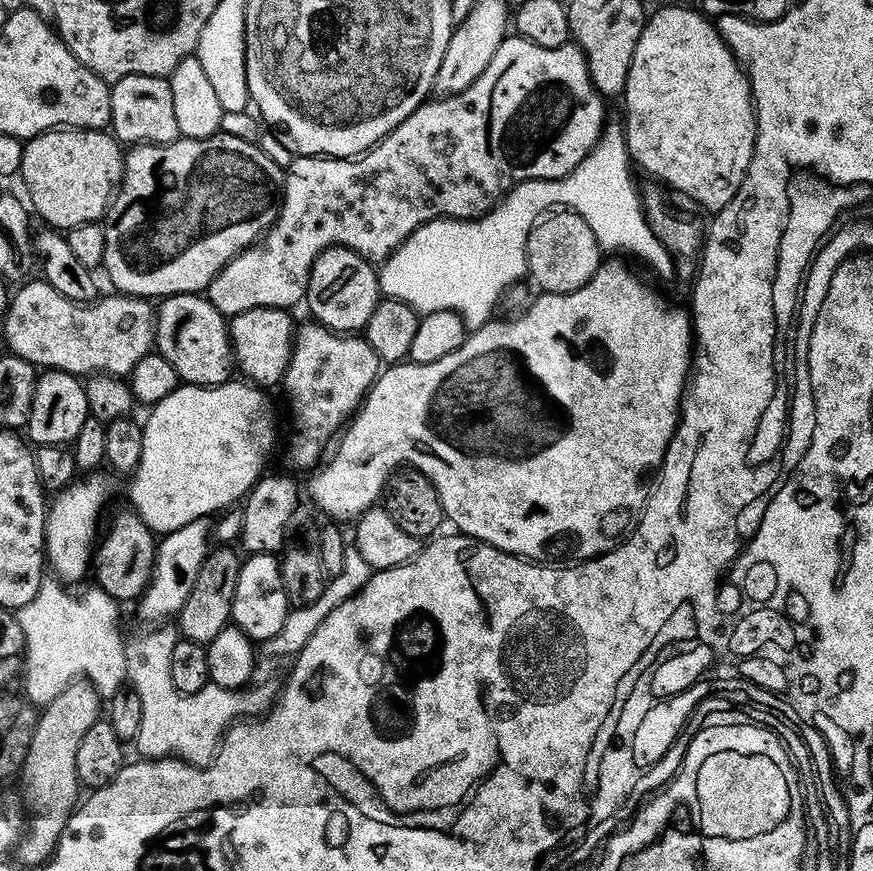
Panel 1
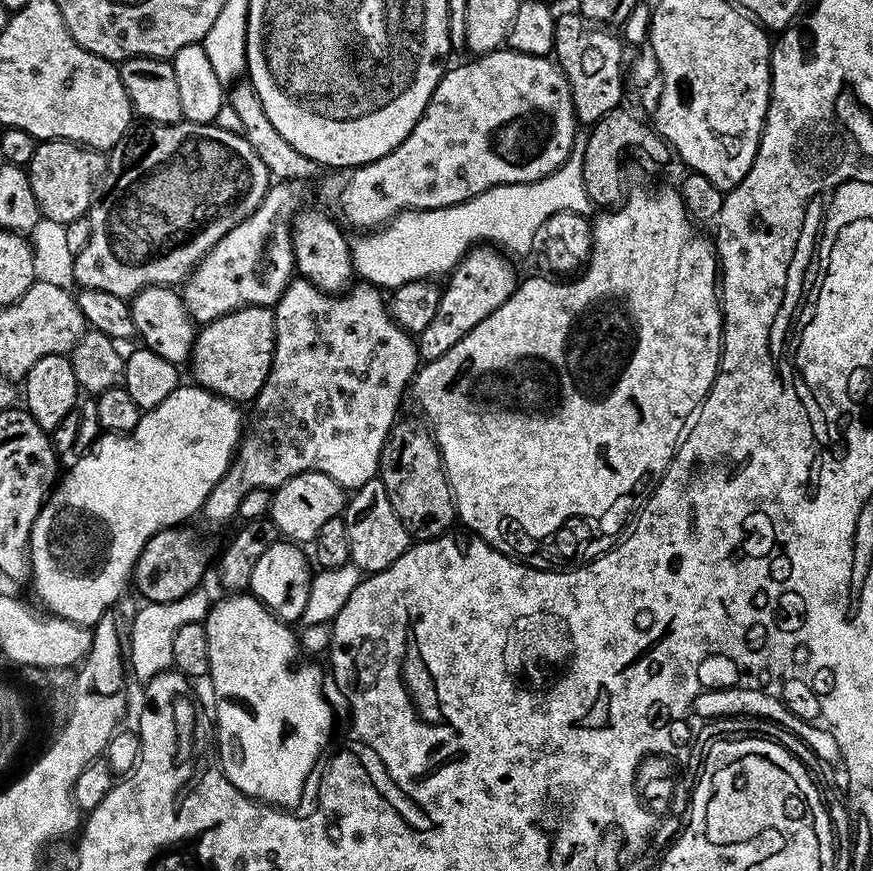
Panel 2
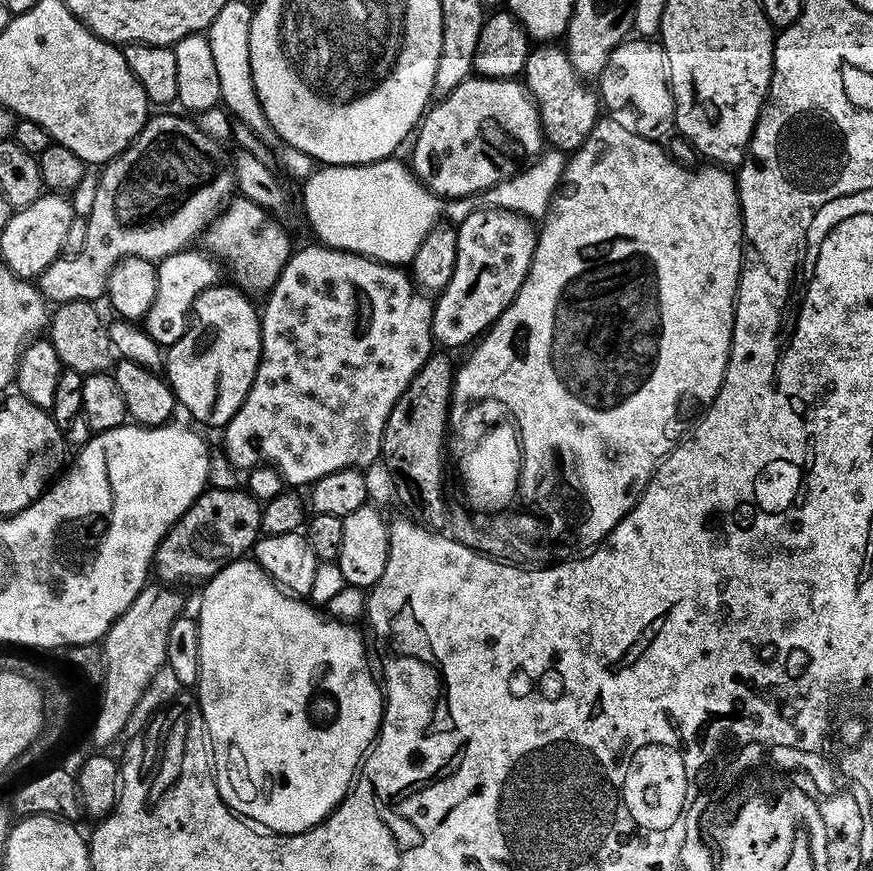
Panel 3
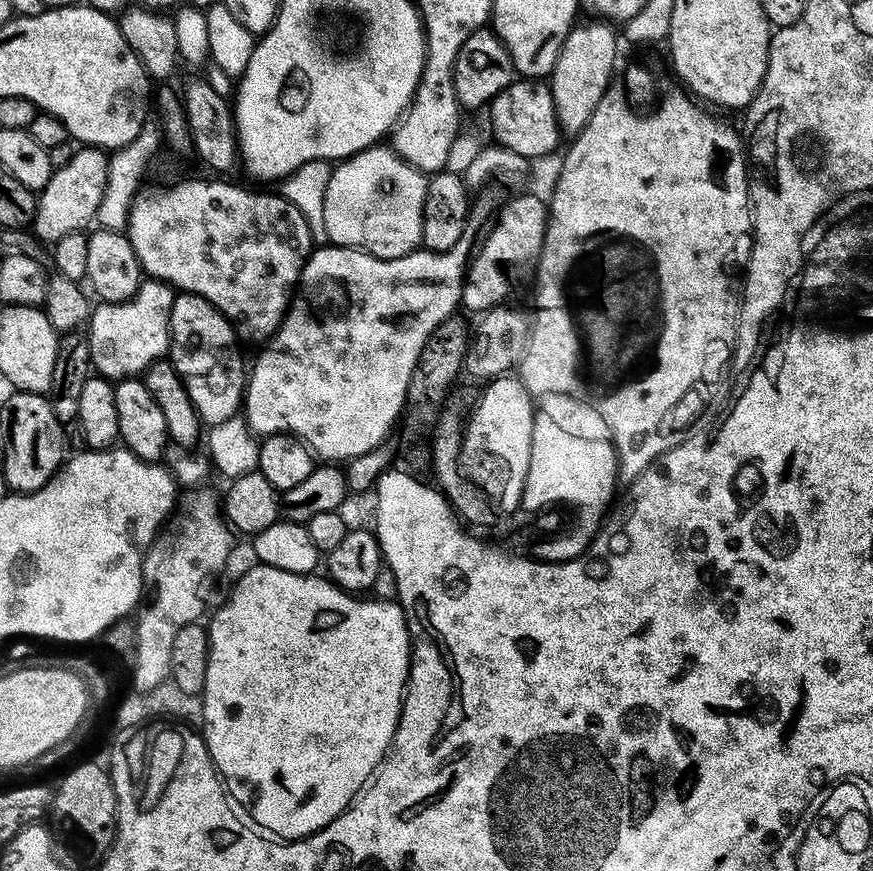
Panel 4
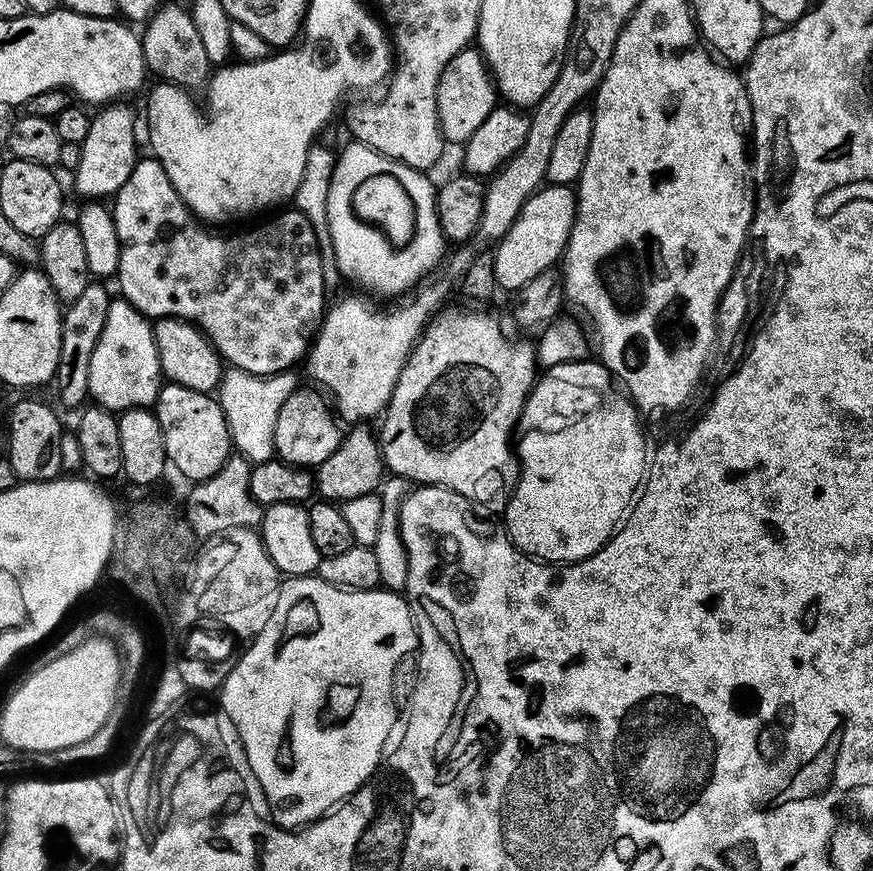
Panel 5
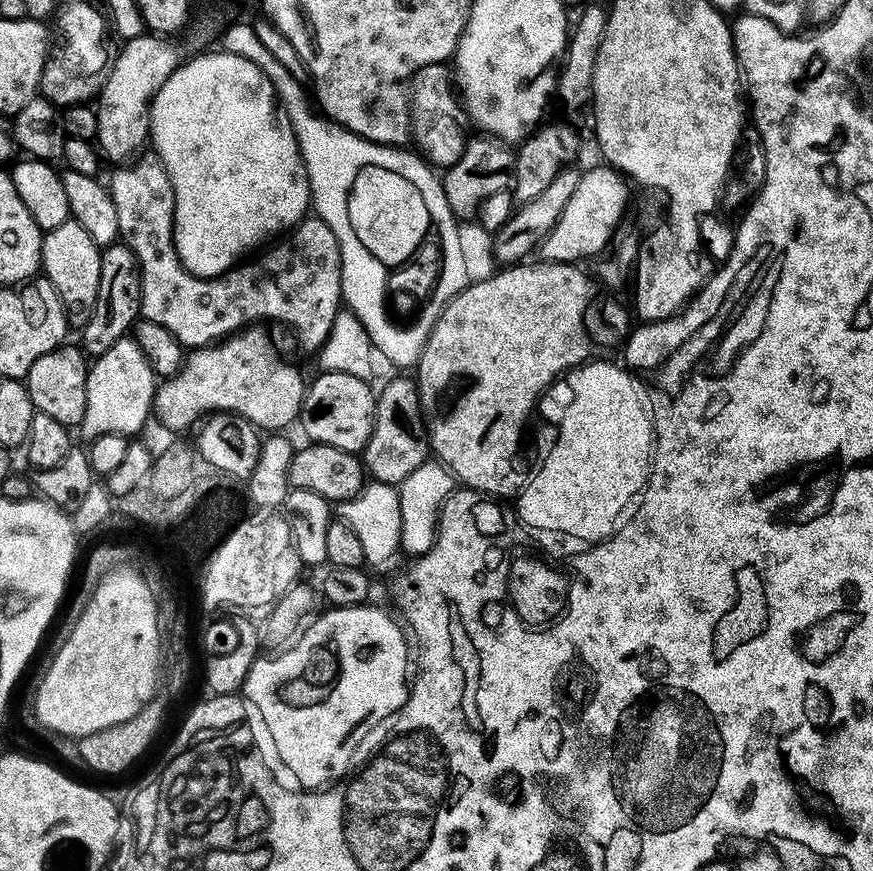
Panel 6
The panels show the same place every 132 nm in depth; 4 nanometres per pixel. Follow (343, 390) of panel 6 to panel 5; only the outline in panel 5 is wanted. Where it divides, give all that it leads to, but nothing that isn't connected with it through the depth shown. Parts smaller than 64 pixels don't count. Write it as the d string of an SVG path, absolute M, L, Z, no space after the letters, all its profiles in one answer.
M300 386L296 392L290 394L285 405L278 412L277 425L274 426L275 455L288 464L295 464L297 468L309 470L326 462L326 458L330 458L330 454L338 450L346 435L329 401L315 387L312 388Z

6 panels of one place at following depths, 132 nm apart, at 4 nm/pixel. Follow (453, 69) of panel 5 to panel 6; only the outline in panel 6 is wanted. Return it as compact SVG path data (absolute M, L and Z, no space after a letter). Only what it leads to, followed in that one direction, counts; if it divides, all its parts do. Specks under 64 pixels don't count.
M443 63L424 66L416 72L412 92L412 133L419 155L429 165L446 170L454 162L458 162L458 158L462 158L470 139L468 124L470 125L470 116L458 91L453 69Z

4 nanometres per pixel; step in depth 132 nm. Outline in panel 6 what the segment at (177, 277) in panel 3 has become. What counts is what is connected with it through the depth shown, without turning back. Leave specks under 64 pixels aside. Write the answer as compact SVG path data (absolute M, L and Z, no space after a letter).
M123 338L95 357L87 369L84 418L78 432L91 442L102 434L135 437L153 415L152 399L156 396L158 377L135 339Z

